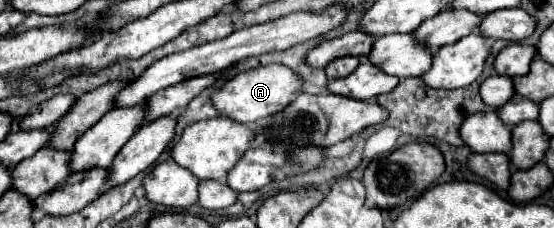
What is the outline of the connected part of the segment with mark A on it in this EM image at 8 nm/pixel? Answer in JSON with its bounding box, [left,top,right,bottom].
[211,64,301,126]

